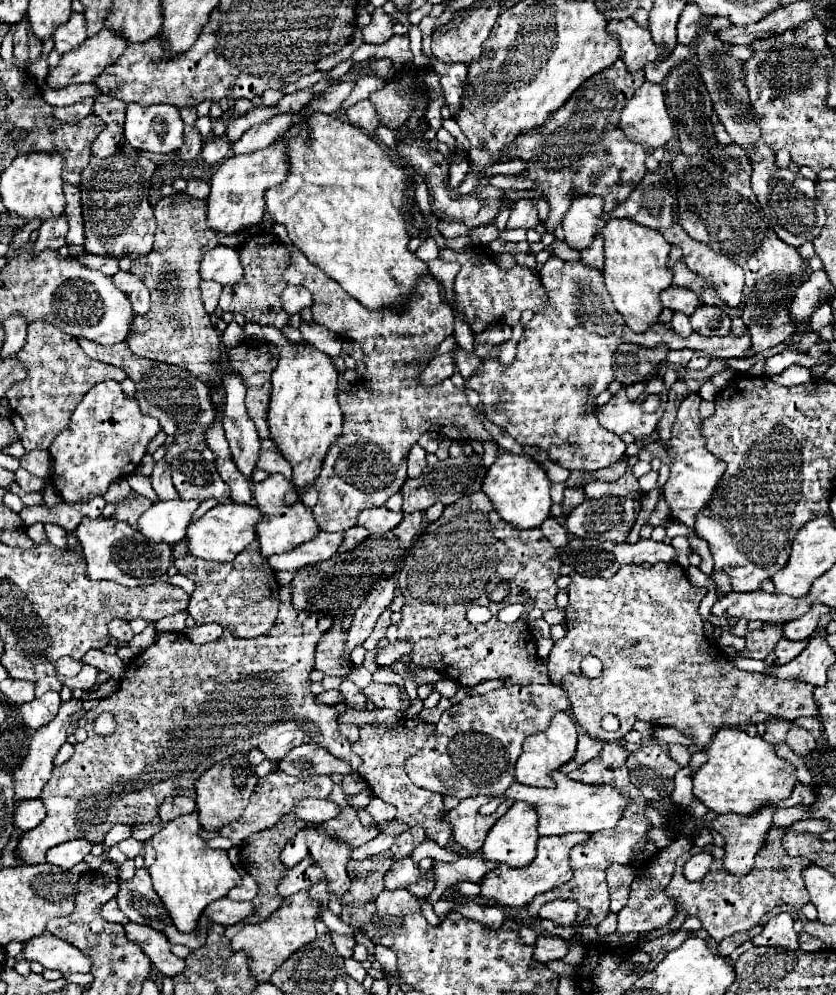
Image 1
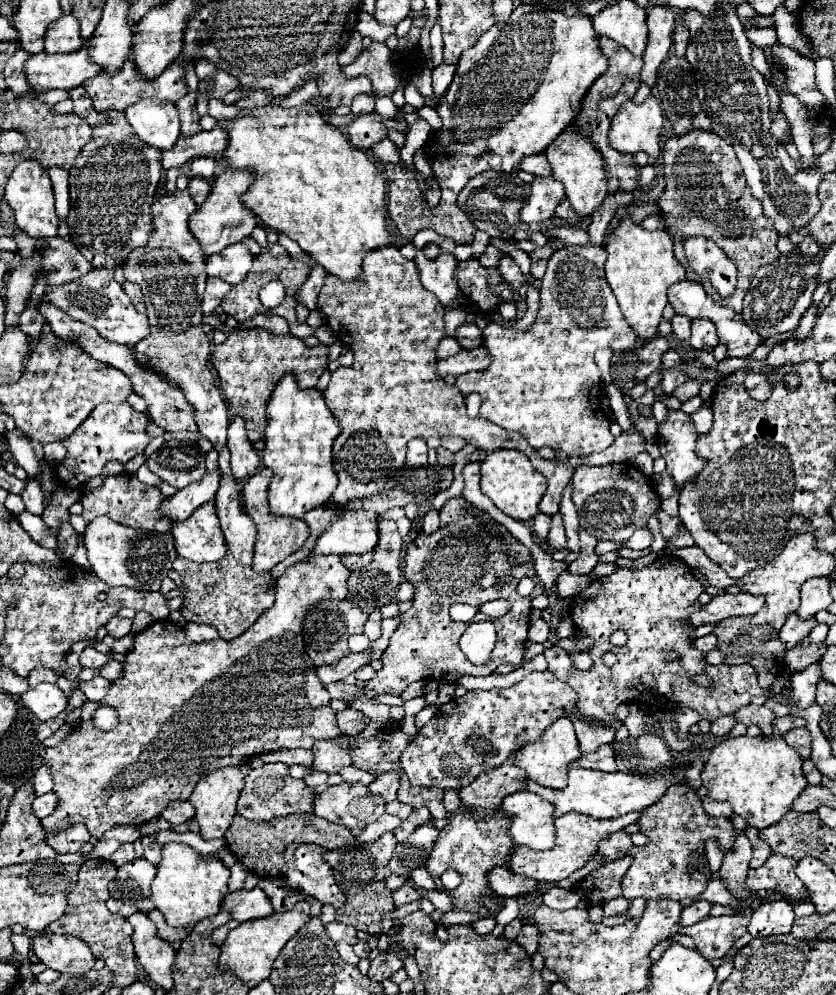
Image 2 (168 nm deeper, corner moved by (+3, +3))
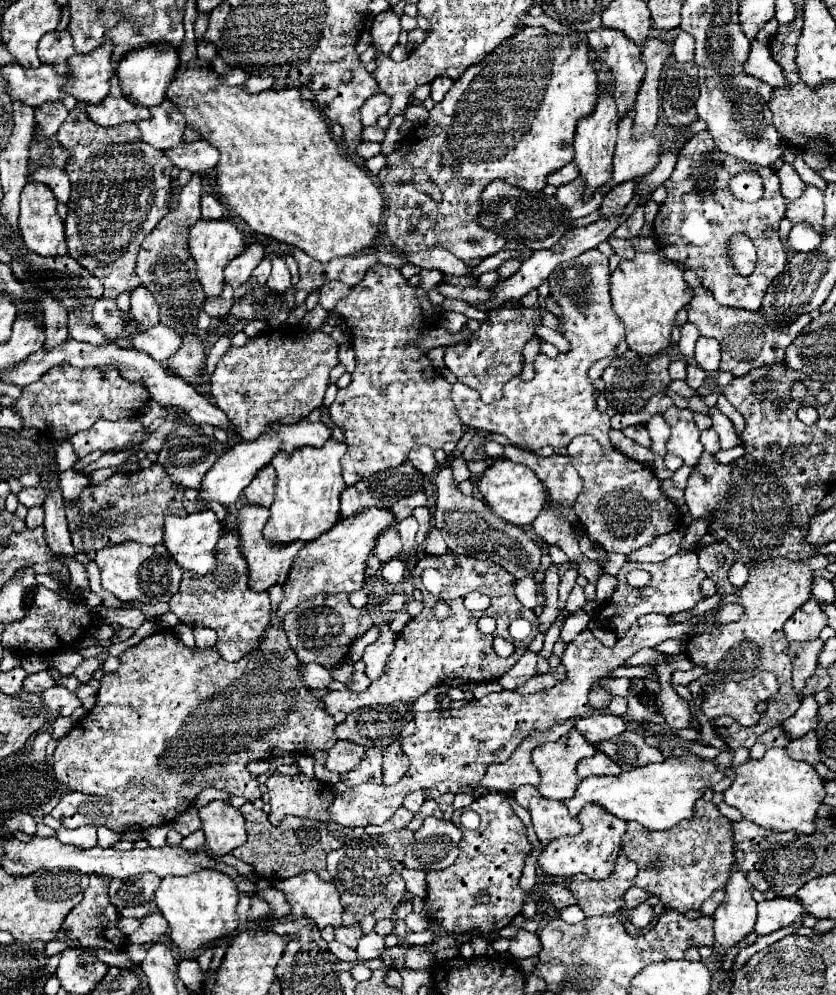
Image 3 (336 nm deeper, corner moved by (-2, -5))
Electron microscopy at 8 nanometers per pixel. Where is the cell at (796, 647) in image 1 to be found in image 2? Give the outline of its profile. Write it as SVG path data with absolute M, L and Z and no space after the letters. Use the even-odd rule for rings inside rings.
M790 614L786 624L780 630L780 642L786 646L786 650L790 650L790 648L802 644L814 626L816 626L814 618L800 620L798 614Z

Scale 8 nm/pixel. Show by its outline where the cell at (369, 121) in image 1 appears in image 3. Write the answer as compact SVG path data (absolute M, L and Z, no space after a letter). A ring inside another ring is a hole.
M383 92L371 96L363 108L361 108L361 120L363 120L363 126L375 126L377 124L377 118L387 114L389 110L389 96L385 96Z

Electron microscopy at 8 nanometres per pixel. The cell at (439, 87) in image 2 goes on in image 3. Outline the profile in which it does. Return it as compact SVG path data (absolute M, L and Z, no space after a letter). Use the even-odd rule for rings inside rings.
M435 78L431 82L431 100L433 102L441 102L445 98L445 94L449 92L451 86L453 86L451 78Z

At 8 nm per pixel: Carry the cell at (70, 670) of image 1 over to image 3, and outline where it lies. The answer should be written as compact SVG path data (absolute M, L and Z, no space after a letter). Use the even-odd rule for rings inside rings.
M85 658L77 668L75 668L75 676L81 680L81 682L89 682L91 678L93 678L93 672L99 668L101 664L99 664L99 660L97 658Z

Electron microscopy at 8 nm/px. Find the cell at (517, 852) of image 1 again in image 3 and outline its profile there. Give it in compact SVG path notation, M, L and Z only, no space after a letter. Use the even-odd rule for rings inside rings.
M527 784L525 788L517 788L515 800L529 810L537 838L543 844L565 834L575 836L577 832L581 832L581 822L575 816L569 816L569 810L561 800L543 798L531 784Z

